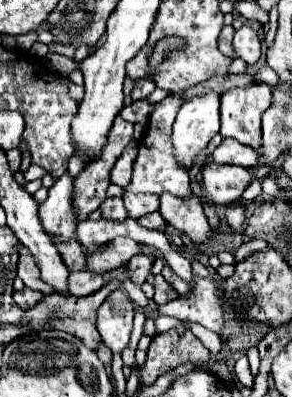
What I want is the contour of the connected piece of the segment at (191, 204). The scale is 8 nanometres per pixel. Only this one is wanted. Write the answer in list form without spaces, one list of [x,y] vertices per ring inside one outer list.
[[[168,191],[160,193],[160,215],[172,227],[186,233],[194,243],[204,243],[210,237],[204,207],[194,193],[188,197],[178,197]]]

